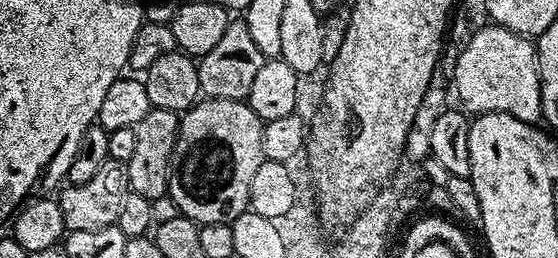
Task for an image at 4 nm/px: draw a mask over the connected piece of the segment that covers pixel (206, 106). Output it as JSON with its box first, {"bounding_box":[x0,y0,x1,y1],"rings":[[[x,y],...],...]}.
{"bounding_box":[168,98,265,224],"rings":[[[205,98],[188,108],[180,115],[180,128],[176,144],[170,157],[168,170],[168,189],[177,212],[193,219],[196,224],[231,223],[242,212],[249,210],[250,185],[254,182],[254,173],[258,165],[265,162],[262,153],[262,129],[264,123],[254,113],[247,102],[239,99]]]}

